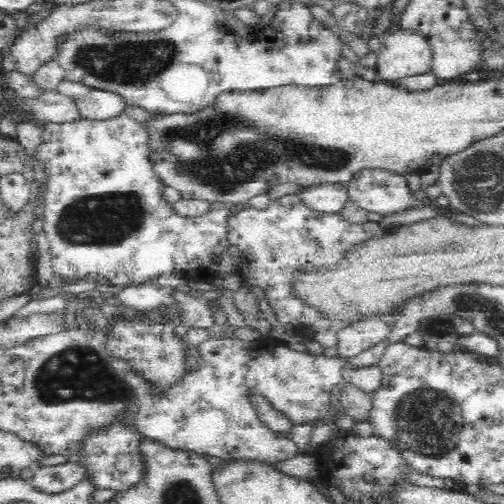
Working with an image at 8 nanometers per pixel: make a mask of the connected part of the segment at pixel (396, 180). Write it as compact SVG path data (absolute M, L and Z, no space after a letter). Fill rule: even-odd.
M364 169L347 182L347 193L357 208L387 216L400 213L415 200L404 175L384 169Z

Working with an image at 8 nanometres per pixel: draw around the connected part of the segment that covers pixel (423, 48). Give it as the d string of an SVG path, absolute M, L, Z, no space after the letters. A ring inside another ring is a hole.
M394 28L381 39L375 70L378 79L389 82L405 76L431 72L432 47L422 33Z

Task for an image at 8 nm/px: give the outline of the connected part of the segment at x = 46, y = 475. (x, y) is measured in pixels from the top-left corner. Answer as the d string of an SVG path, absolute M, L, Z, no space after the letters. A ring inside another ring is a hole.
M82 463L40 466L34 469L31 485L42 494L60 494L76 486L87 475Z

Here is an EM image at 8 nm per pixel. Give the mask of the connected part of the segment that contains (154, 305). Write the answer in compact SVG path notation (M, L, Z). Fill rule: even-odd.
M140 284L140 286L127 287L122 290L119 300L134 311L160 310L170 308L175 304L175 296L178 294L172 286L160 286L160 284Z

